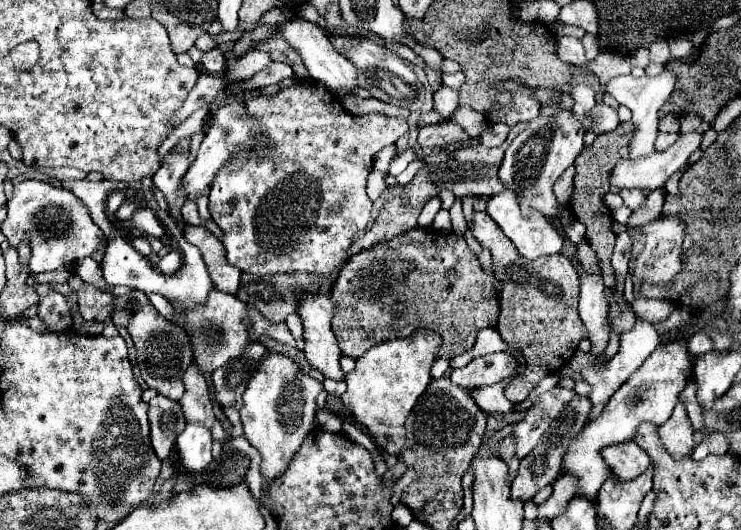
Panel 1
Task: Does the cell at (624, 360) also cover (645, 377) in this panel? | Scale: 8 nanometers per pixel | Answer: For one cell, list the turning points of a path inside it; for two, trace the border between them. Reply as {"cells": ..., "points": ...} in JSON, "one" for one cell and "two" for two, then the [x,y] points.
{"cells":"two","points":[[609,399],[625,381],[629,380],[629,377],[637,369],[641,368],[641,365],[649,358],[649,355],[663,341]]}

